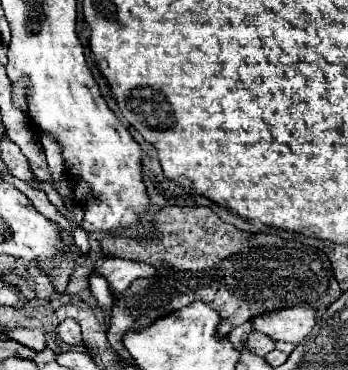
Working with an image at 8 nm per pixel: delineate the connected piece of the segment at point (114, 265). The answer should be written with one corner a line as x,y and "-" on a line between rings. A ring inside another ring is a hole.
102,258
100,266
96,266
96,272
100,272
108,280
112,292
122,292
128,288
128,284
132,284
132,280
152,276
154,268
122,258

